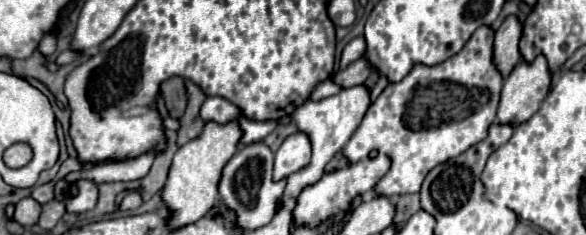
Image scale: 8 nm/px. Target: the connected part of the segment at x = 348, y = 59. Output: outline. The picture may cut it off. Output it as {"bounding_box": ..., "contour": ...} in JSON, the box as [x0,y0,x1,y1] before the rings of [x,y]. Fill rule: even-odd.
{"bounding_box":[340,37,366,69],"contour":[[[356,37],[356,39],[352,39],[352,41],[344,47],[344,51],[342,51],[340,69],[346,69],[352,61],[364,57],[364,53],[366,53],[366,39],[364,39],[364,37]]]}

